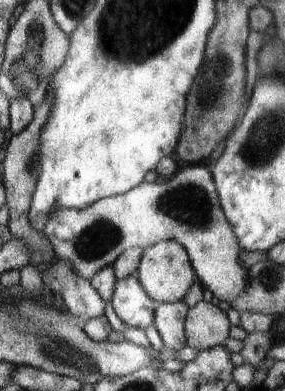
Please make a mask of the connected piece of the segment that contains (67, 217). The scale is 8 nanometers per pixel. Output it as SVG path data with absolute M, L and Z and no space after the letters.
M192 165L176 171L172 178L158 179L150 184L142 182L131 191L97 200L82 210L58 208L48 218L43 233L54 247L55 254L62 260L66 260L72 266L72 270L84 280L91 279L103 268L113 265L127 248L145 249L156 246L162 241L175 240L187 249L196 276L199 277L202 286L211 292L215 301L232 302L234 298L244 294L244 288L246 288L248 272L240 264L239 256L242 248L240 248L239 238L232 226L228 224L227 217L224 216L213 174L207 166Z

